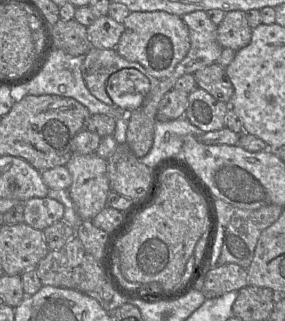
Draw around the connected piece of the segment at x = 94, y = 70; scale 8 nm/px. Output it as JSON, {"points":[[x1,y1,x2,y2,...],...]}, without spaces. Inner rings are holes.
{"points":[[91,48,84,56,82,75,87,88,93,96,119,110,121,106,109,97,105,87,110,75,124,68,133,68,143,74,150,84,149,93,153,93,160,82,139,63,130,62,122,58,116,49]]}

